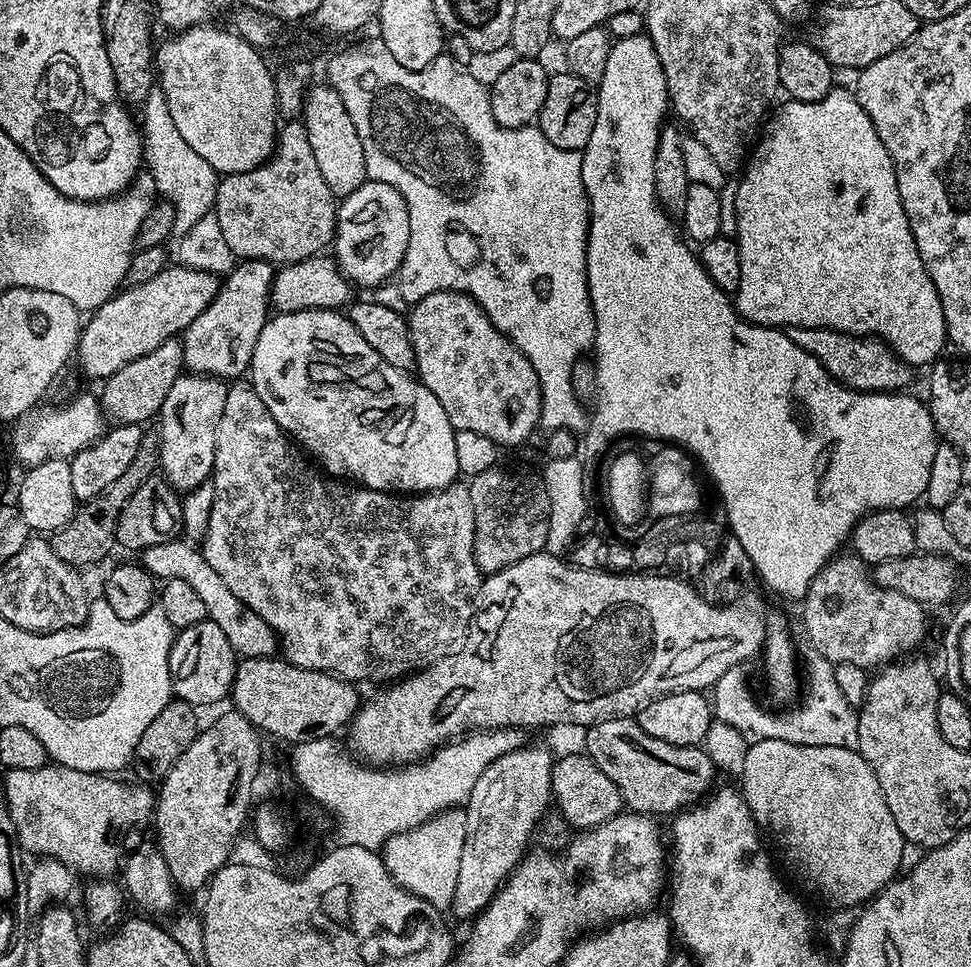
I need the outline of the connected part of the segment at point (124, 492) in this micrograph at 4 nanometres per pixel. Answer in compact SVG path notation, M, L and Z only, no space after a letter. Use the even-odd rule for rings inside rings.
M145 434L138 454L134 454L134 462L130 462L130 467L105 492L98 494L93 500L83 501L70 518L70 522L66 522L66 526L51 533L52 549L54 554L58 554L58 558L62 558L62 562L71 564L77 570L84 570L87 564L96 564L111 554L112 548L117 547L116 527L122 514L122 506L126 506L134 490L138 490L138 486L142 486L142 482L146 482L146 478L150 478L157 471L159 450L159 439L155 435Z

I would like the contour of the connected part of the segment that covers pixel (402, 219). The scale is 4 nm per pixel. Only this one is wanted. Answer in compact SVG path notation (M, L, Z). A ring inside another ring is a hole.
M367 179L362 186L358 186L358 190L354 190L354 194L339 201L334 259L340 271L357 289L375 290L391 281L400 271L409 242L410 210L406 210L406 198L402 198L394 186Z

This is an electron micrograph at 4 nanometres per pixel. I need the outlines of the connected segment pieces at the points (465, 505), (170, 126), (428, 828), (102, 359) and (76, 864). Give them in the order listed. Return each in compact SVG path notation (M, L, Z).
M233 383L226 394L226 406L222 410L214 442L214 466L210 477L214 486L214 510L210 510L210 526L202 541L202 551L206 562L214 566L222 582L226 582L226 587L234 593L234 598L241 600L245 608L254 610L258 618L275 630L282 645L283 659L288 663L329 672L344 680L395 682L414 672L421 672L455 652L472 627L472 617L482 595L482 573L478 562L474 562L474 506L470 506L468 484L453 482L446 488L437 488L435 492L419 494L379 492L351 483L343 484L345 481L340 478L318 475L308 470L308 464L309 457L280 429L278 422L274 422L270 410L266 410L266 402L258 398L251 383Z
M154 86L142 105L144 118L140 120L141 137L144 141L145 169L154 178L157 195L175 206L175 220L172 236L183 239L192 226L215 207L219 173L182 138L178 126L170 115L170 106L166 103L164 91Z
M459 806L437 812L417 828L394 834L383 844L382 855L386 870L403 888L418 898L430 902L430 906L448 910L452 907L454 886L458 886L458 865L462 858L462 846L466 846L466 814L464 808Z
M167 266L148 282L116 292L87 317L80 330L75 359L88 376L104 382L124 364L149 354L172 337L179 337L208 306L221 281L211 272L183 266Z
M45 766L34 770L21 768L7 769L2 799L8 803L8 815L14 825L14 836L25 853L33 852L33 857L57 859L73 873L89 872L92 878L108 878L112 871L122 864L122 851L111 840L115 828L136 828L153 819L154 796L144 786L135 783L123 784L108 774L70 770L59 766Z

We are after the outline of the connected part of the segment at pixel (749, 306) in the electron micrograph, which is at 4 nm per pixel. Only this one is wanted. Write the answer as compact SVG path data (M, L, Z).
M840 86L833 87L832 91L826 94L826 98L822 98L818 102L802 102L801 100L791 98L785 99L783 102L785 104L780 109L777 107L771 113L767 123L763 125L762 131L759 133L758 139L755 141L754 147L751 149L750 155L743 165L742 175L739 177L739 179L741 178L740 185L736 188L736 232L734 231L734 239L742 258L742 278L740 279L738 290L734 294L734 307L736 311L740 313L743 319L748 320L750 323L761 324L767 328L787 330L810 326L811 328L825 328L826 330L845 332L851 336L874 336L883 340L885 344L889 344L892 351L910 366L917 366L916 364L931 366L935 364L937 360L941 359L943 352L940 351L943 350L944 344L946 348L946 341L948 340L946 318L942 314L942 302L938 298L938 290L934 290L934 282L930 278L930 274L926 274L924 263L918 254L918 246L914 242L914 234L910 230L910 222L906 218L906 210L902 206L902 198L898 194L898 182L896 181L896 171L892 165L892 159L886 150L886 146L882 146L882 138L878 138L878 130L874 130L874 122L870 122L866 110L862 110L862 106L857 102L855 95L849 89L847 92L846 89L840 88Z

